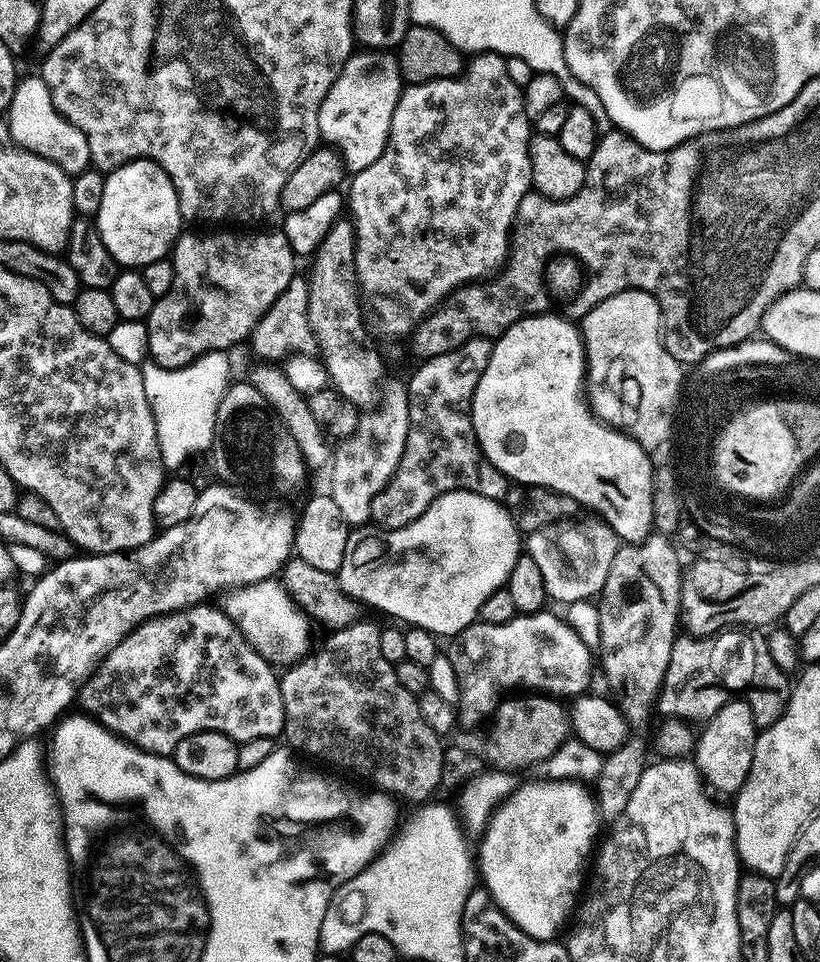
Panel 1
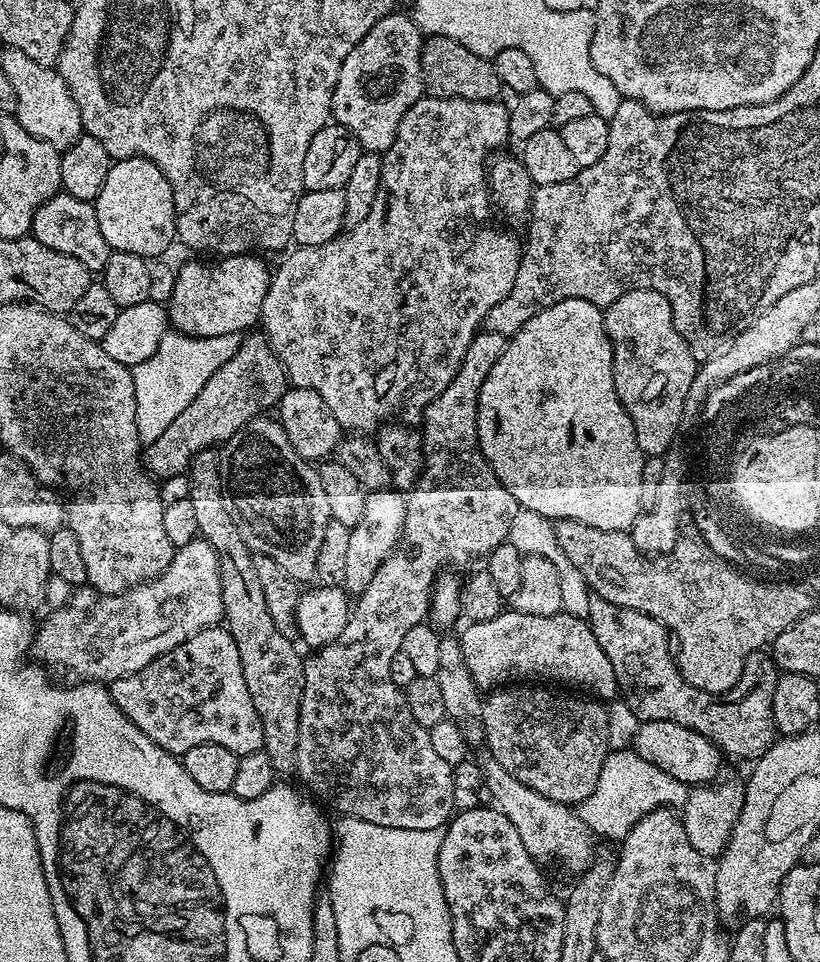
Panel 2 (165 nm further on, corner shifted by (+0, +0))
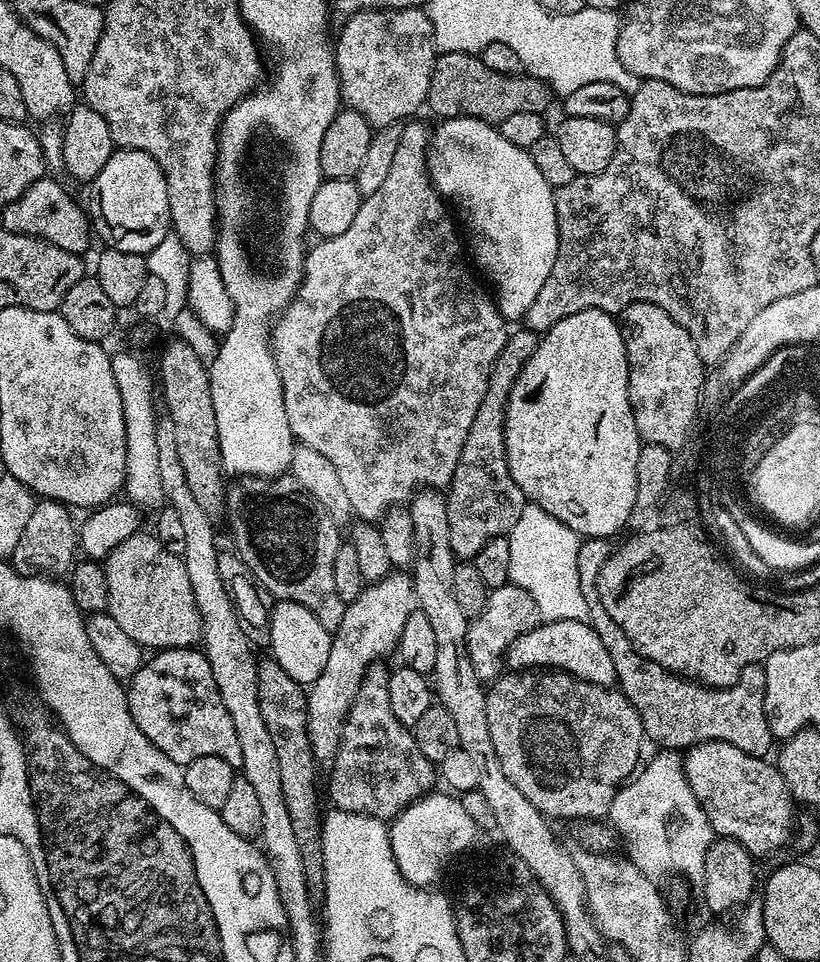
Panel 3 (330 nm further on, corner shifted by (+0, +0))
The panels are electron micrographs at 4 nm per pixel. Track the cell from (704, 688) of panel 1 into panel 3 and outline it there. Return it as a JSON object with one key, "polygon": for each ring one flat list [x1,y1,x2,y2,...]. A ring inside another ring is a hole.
{"polygon":[[589,607,588,620,598,638,602,638,602,646,610,650,619,691,638,710,645,737,651,743,653,740,664,750,687,750,694,744,721,740,738,746,738,750,746,750,751,756,769,755,768,747,774,744,774,737,764,709,766,674,760,664,746,666,740,681,731,688,709,688,650,662,636,650,604,608]]}

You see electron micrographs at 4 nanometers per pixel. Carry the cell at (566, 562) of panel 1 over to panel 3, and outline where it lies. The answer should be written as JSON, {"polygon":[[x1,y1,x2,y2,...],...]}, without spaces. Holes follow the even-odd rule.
{"polygon":[[509,582,501,588,491,589,486,606,468,626,468,656,481,681,495,680,498,675,496,659,499,656,501,659,519,636,534,630,541,622,538,606,525,588,519,588,518,585]]}

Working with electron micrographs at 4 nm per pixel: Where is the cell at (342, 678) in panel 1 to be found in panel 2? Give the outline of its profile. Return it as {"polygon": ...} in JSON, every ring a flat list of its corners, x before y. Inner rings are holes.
{"polygon":[[481,330,477,332,475,338,472,339,470,346,466,350,466,358,462,358,462,366,458,366,458,370,454,374,452,381,446,385,446,387,439,389,439,391,435,393,437,396,429,402,428,409,426,409,424,412,424,428,422,427,422,439,424,441,424,469,420,471,418,482,414,485,411,492,407,493,406,496,408,501,408,509,406,510,406,520,404,522,404,534,402,537,402,542,397,544,396,549,394,549,394,551,392,551,391,554,384,559,384,564,378,568,374,574,374,578,366,586,366,590,362,593,359,593,359,595,355,597,354,603,351,605,348,614,348,621,342,630,342,634,338,634,338,638,334,638,334,642,330,642,326,646,315,649,315,651,311,653,312,657,309,655,307,659,305,659,304,685,302,686,302,706,300,707,300,717,298,718,298,750,296,751,295,775,297,777,300,776,301,782,304,783,305,786,313,792,313,794,311,793,313,797,321,796,321,798,324,799,330,807,337,808,337,810,340,811,339,815,341,817,353,816,362,822,374,822,374,826,390,826,391,828,397,828,398,830,440,830,443,829,445,825,447,825,448,821,452,819,454,813,457,811,454,800,454,778,452,776,453,765,446,763,445,760,443,760,443,758,437,754,437,752,434,750,434,745,432,745,430,742,430,734,428,733,428,729,422,727,422,725,419,725,417,719,415,719,413,715,410,714,410,709,407,706,407,698,404,697,402,689,399,688,394,682,394,678,390,678,390,662,394,662,394,654,400,651,400,647,402,646,402,638,406,638,406,633,408,633,408,631,410,631,410,629,414,626,425,623,426,617,430,612,432,593,434,591,436,578,437,576,441,575,442,570,447,569,444,567,446,567,447,564,454,563,455,560,476,560,479,558,479,556,480,559,487,557,488,553,494,550,494,546,498,546,499,544,503,544,505,541,507,541,508,535,510,534,510,526,514,526,514,518,519,514,520,511,522,511,519,502,514,498,514,494,510,494,510,490,506,490,506,486,502,486,502,482,494,474,494,470,491,466,488,465,487,458,485,458,482,454,480,443,478,442,478,422,476,421,478,418,478,398,482,394,482,382,486,382,486,374,490,374,490,366,494,366,494,362,498,362,498,358,502,358,502,350,506,350,508,342,509,337,503,336,502,334,494,334,493,332,487,330]]}

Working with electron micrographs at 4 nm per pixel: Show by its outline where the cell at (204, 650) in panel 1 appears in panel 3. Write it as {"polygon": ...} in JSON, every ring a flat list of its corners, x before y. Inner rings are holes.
{"polygon":[[199,647,166,648,149,655,127,681,126,691,138,730,175,764,183,766,194,762,194,758,213,756,230,762,237,770,242,766,238,733,222,703,222,694,218,694,214,670,210,670,210,662]]}

